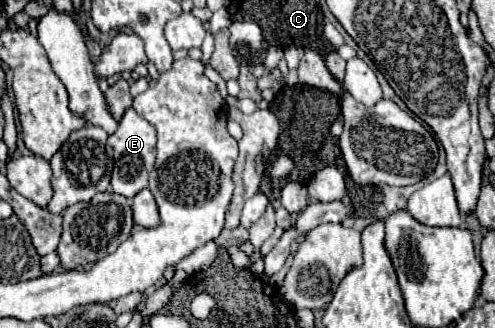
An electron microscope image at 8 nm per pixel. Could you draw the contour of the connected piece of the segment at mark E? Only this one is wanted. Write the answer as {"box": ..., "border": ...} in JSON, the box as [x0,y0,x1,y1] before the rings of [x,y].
{"box":[107,107,157,197],"border":[[[129,107],[129,109],[125,109],[117,131],[113,135],[109,135],[107,143],[113,149],[113,161],[115,161],[113,173],[111,173],[113,193],[125,195],[125,197],[135,197],[141,189],[147,187],[147,175],[155,163],[155,143],[157,143],[155,127],[149,121],[145,121],[141,115],[137,115],[133,107]]]}

